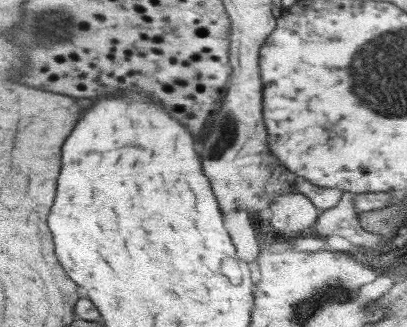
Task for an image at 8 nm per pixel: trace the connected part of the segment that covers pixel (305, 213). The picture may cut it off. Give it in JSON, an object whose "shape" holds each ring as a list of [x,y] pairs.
{"shape":[[[298,192],[280,194],[268,209],[271,212],[269,228],[293,239],[309,228],[319,214],[308,198]]]}

